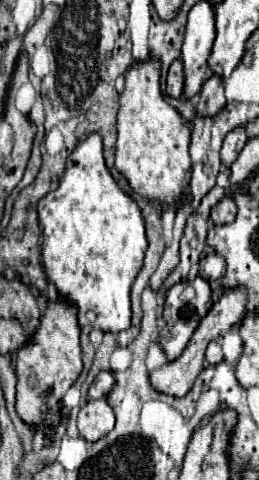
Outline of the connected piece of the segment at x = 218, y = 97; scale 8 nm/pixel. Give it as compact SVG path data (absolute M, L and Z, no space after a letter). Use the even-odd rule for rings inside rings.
M212 76L200 90L200 98L196 104L196 116L198 118L214 118L218 116L226 106L224 86L218 76Z

